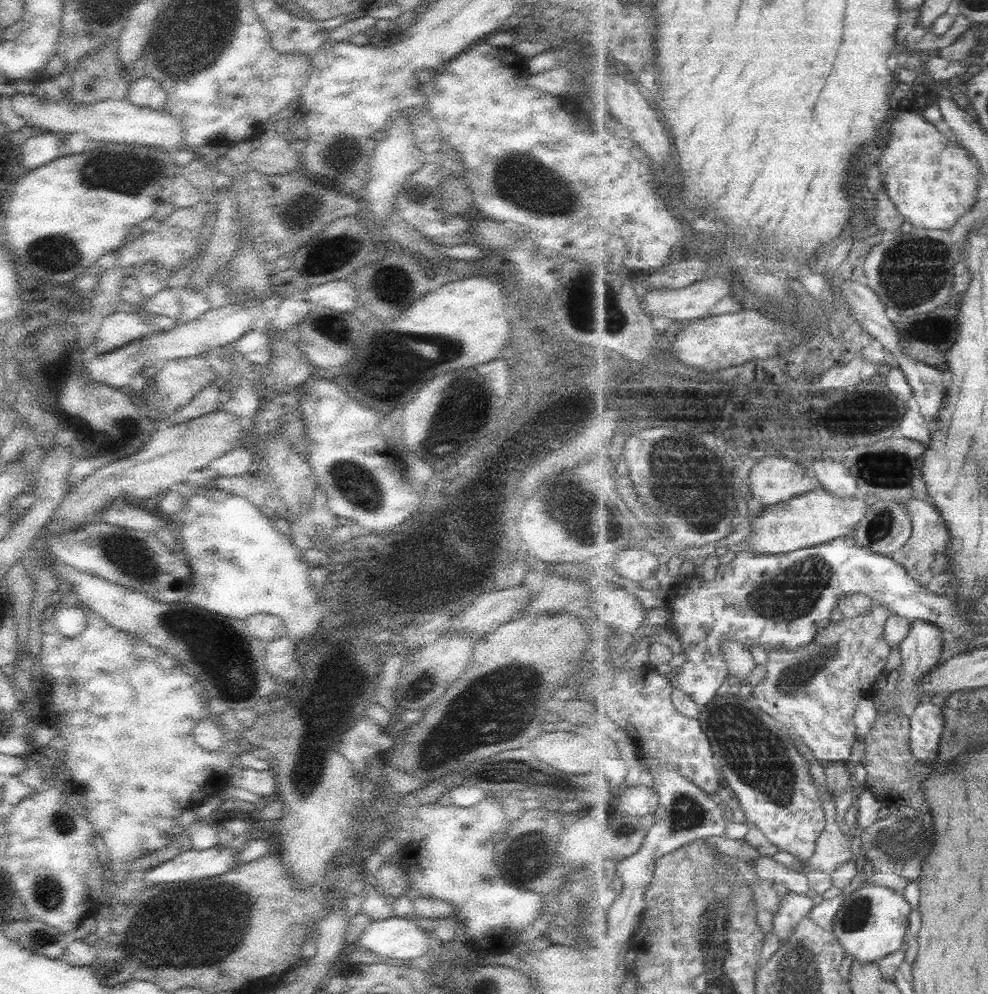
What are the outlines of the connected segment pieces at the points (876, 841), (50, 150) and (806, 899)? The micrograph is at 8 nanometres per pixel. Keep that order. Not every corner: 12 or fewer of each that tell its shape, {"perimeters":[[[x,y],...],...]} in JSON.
{"perimeters":[[[900,803],[860,832],[862,859],[910,882],[934,846],[931,813]],[[32,136],[22,146],[22,173],[60,157],[63,137]],[[789,891],[774,916],[780,947],[815,907],[812,896]]]}

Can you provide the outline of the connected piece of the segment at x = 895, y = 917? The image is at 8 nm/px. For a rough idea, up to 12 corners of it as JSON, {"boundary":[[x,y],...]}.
{"boundary":[[851,892],[833,930],[854,962],[904,946],[912,904],[902,892]]}

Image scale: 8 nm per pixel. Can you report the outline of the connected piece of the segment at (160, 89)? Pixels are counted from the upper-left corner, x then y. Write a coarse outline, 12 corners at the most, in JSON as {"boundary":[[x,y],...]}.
{"boundary":[[150,76],[135,80],[127,97],[132,104],[163,110],[165,88]]}

